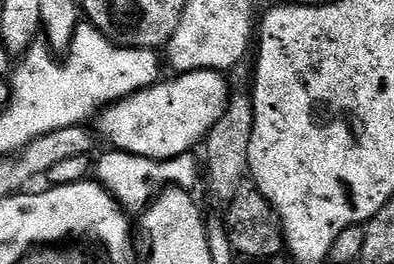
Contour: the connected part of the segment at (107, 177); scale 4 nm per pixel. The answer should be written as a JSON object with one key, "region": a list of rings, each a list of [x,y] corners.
{"region":[[[118,151],[109,152],[103,162],[96,164],[94,176],[98,178],[104,189],[123,206],[128,214],[138,215],[168,187],[178,187],[188,191],[201,181],[201,165],[194,161],[190,152],[171,160],[151,160],[137,157],[131,153]]]}

